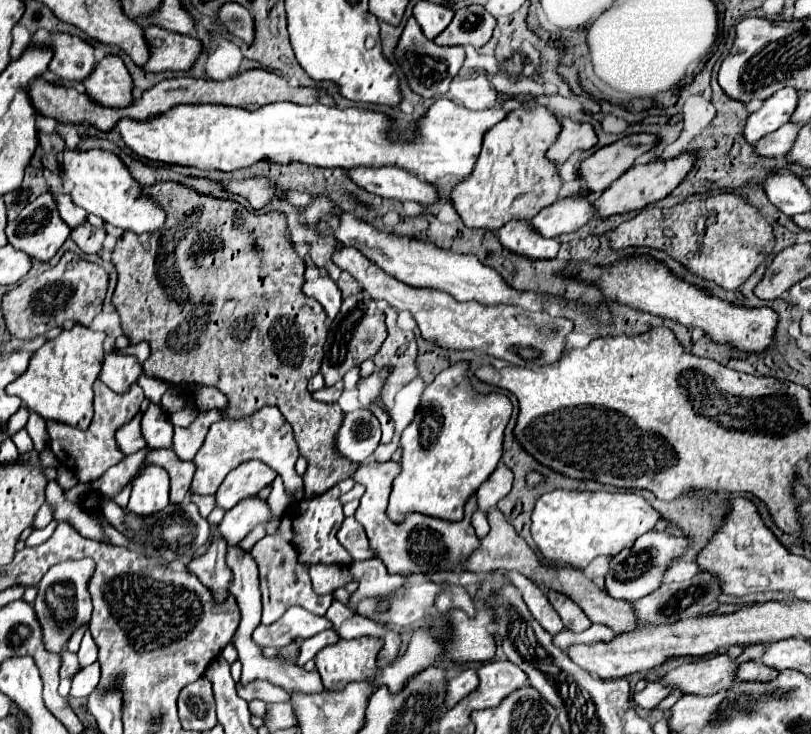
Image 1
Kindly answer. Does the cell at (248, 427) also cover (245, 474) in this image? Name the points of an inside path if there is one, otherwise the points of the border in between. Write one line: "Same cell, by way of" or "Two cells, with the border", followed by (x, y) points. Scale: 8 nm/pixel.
Two cells, with the border (220, 486), (228, 476), (228, 473), (251, 460), (264, 462), (266, 465), (269, 465), (269, 468), (273, 469)

